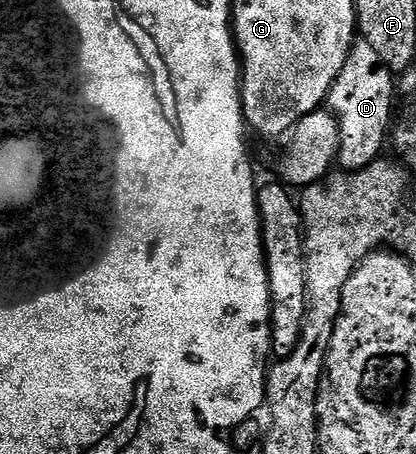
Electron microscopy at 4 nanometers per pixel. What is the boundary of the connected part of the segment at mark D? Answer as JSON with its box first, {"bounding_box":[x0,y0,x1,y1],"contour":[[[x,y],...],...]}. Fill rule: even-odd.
{"bounding_box":[326,39,394,170],"contour":[[[357,39],[344,62],[326,101],[327,109],[338,119],[337,165],[343,170],[359,170],[381,157],[394,120],[394,74],[367,41]]]}

